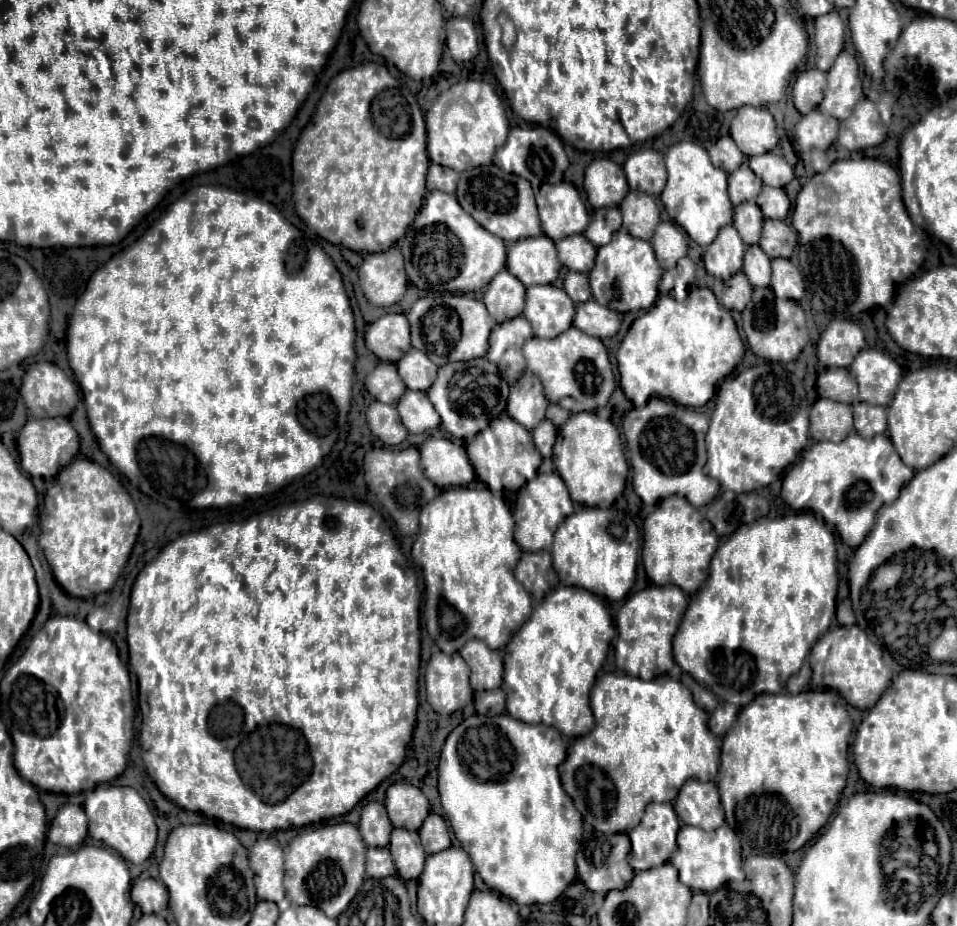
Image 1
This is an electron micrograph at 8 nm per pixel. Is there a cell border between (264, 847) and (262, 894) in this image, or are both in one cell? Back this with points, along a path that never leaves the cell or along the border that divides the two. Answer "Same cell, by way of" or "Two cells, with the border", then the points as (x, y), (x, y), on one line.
Same cell, by way of (271, 869), (263, 882)

